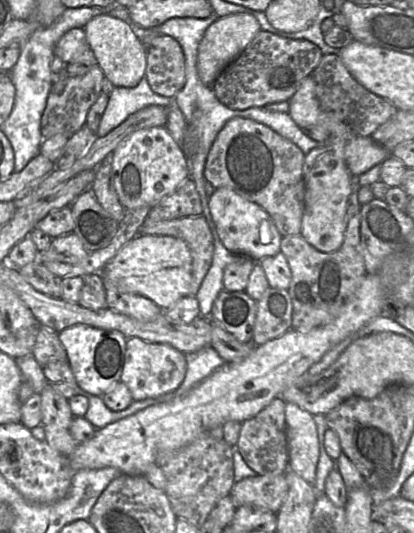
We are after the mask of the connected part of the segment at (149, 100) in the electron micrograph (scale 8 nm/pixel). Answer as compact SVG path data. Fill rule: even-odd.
M145 76L135 87L114 86L100 120L97 137L107 135L130 115L147 106L168 107L173 102L175 103L174 98L164 97L153 92Z

